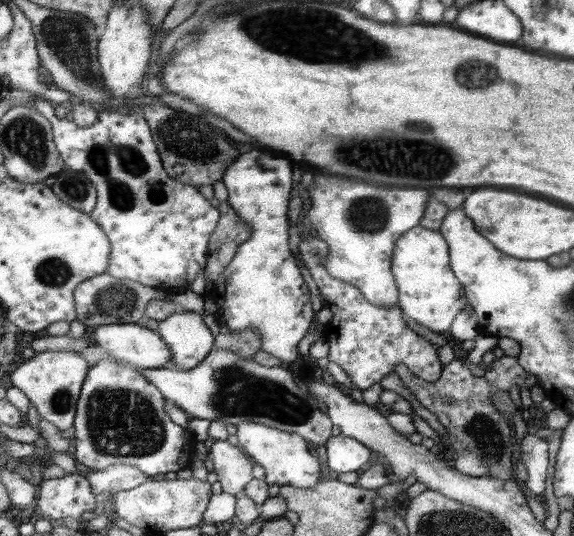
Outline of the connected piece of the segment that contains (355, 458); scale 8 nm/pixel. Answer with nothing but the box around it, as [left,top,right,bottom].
[326,435,370,475]

